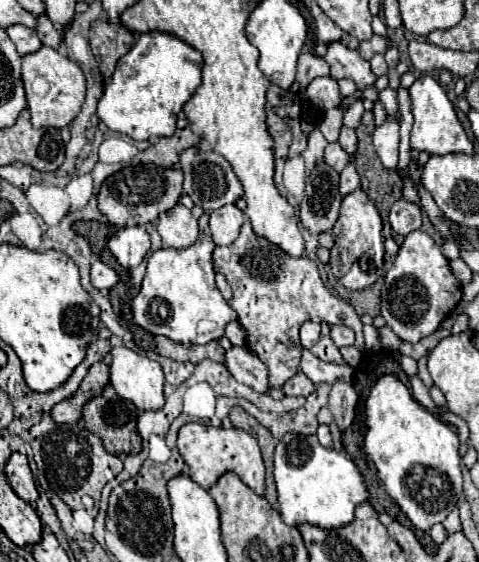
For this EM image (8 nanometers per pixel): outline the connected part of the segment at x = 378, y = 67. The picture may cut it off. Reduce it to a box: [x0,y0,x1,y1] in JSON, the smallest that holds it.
[370,54,388,76]

